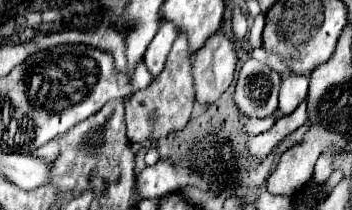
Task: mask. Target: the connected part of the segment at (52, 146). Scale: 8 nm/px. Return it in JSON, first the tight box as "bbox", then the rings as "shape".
{"bbox":[35,137,61,161],"shape":[[[55,137],[55,139],[47,141],[43,147],[35,149],[35,155],[37,155],[37,157],[43,157],[43,159],[47,159],[47,161],[53,161],[53,159],[57,157],[59,149],[61,149],[61,137]]]}

